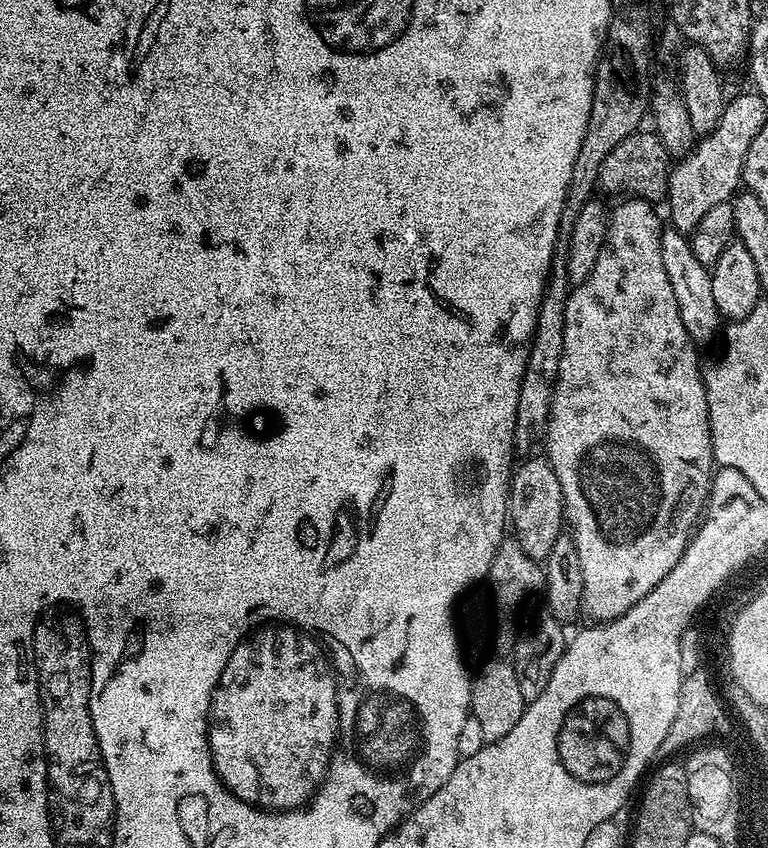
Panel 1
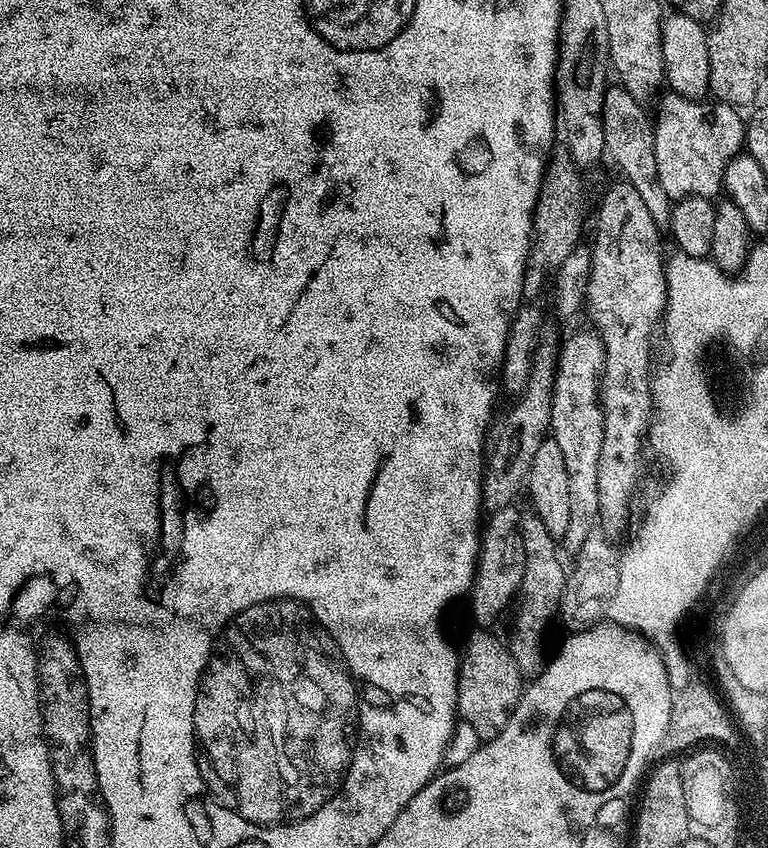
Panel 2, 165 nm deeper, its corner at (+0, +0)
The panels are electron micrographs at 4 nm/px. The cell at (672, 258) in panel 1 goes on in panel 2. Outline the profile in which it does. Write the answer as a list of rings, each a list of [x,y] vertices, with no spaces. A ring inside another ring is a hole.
[[[608,86],[604,90],[604,105],[600,121],[604,127],[604,150],[607,159],[613,160],[620,167],[621,177],[642,194],[642,202],[646,202],[646,210],[650,210],[650,218],[658,226],[668,226],[672,222],[673,200],[662,190],[662,182],[658,182],[658,162],[654,158],[654,120],[644,113],[645,106],[639,99],[621,86]]]

